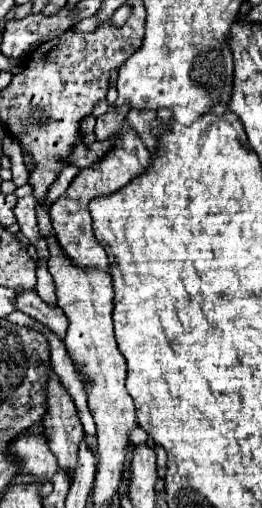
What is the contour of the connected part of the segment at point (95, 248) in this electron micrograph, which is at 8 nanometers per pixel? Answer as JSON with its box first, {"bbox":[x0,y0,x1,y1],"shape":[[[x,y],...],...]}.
{"bbox":[51,122,151,272],"shape":[[[127,122],[117,132],[117,136],[119,136],[117,144],[95,166],[79,170],[79,174],[73,178],[67,192],[63,196],[59,196],[55,200],[55,204],[51,206],[51,226],[53,226],[53,232],[57,236],[59,246],[65,250],[65,254],[77,266],[99,268],[99,270],[105,270],[105,272],[109,270],[107,254],[99,246],[99,242],[95,240],[95,234],[93,234],[93,228],[91,228],[91,216],[89,216],[87,206],[95,196],[111,194],[111,192],[123,188],[125,184],[129,184],[129,180],[133,180],[141,172],[145,172],[147,164],[151,162],[151,152],[145,148],[143,140],[135,134],[135,130],[131,130],[131,126]]]}

